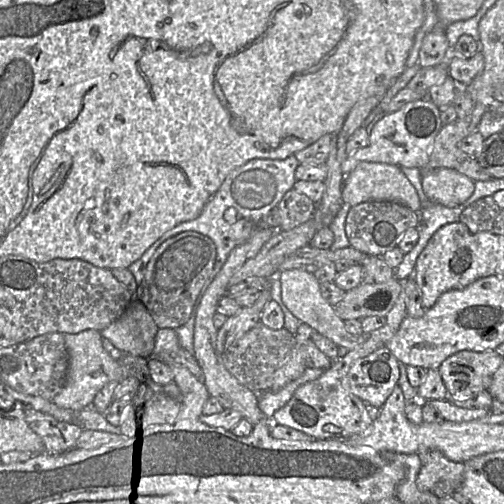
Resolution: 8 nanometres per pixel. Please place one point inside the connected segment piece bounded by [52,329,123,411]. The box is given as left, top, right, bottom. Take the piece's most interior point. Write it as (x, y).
(90, 367)

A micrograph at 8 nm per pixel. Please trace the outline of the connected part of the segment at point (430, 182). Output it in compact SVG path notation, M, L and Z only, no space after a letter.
M450 168L432 170L422 179L422 189L431 203L456 207L474 192L475 182Z

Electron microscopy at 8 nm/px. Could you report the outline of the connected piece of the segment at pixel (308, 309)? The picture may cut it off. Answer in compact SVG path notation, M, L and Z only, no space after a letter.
M290 269L281 271L278 275L281 282L282 301L302 323L329 338L338 347L352 350L365 342L366 335L369 334L353 335L346 330L345 322L336 314L335 308L324 299L321 284L314 273L303 269Z

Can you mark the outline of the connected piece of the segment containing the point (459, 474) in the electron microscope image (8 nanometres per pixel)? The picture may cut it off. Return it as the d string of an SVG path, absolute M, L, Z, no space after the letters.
M431 449L428 451L426 462L422 464L417 476L417 488L420 491L431 492L439 499L452 495L452 493L458 491L462 484L464 469L464 463L451 461L439 450Z

